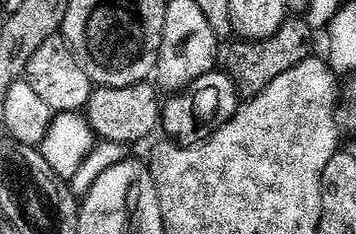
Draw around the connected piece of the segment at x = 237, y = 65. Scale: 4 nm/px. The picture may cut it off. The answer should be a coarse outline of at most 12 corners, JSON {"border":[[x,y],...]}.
{"border":[[288,17],[273,36],[236,41],[226,73],[240,99],[312,57],[316,31]]}

